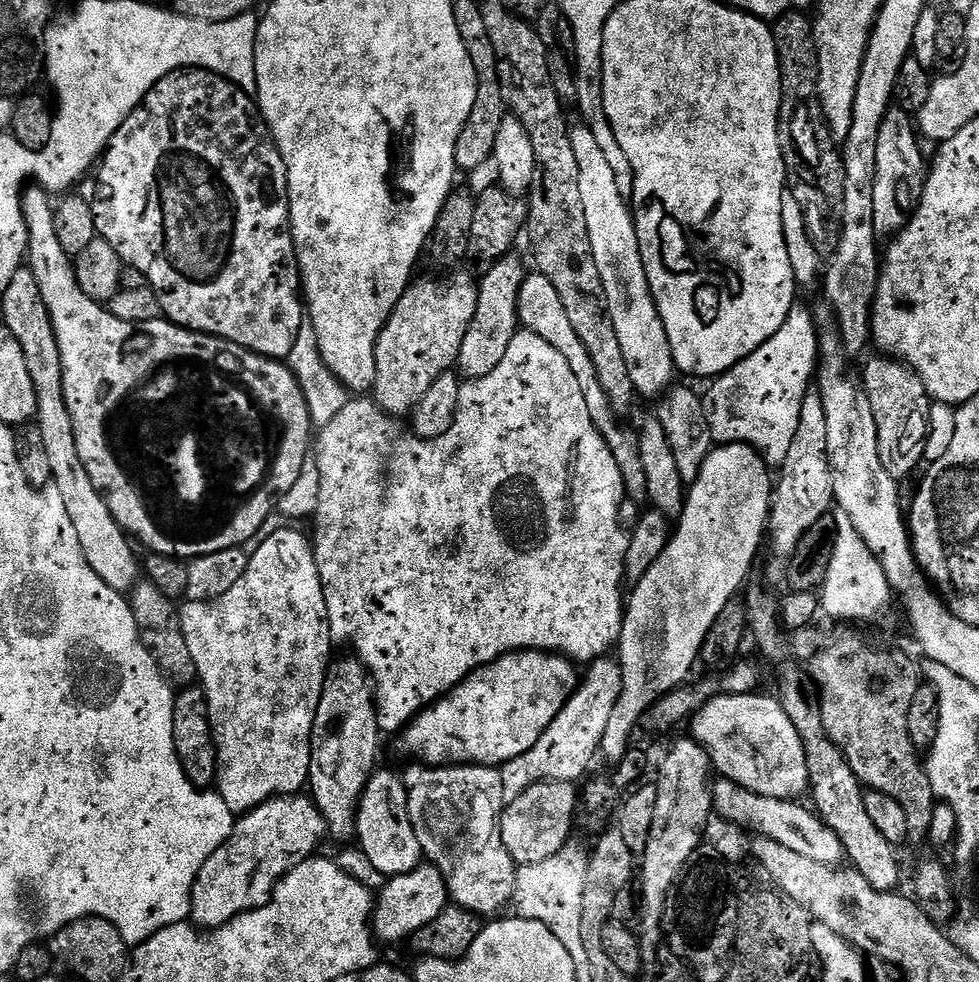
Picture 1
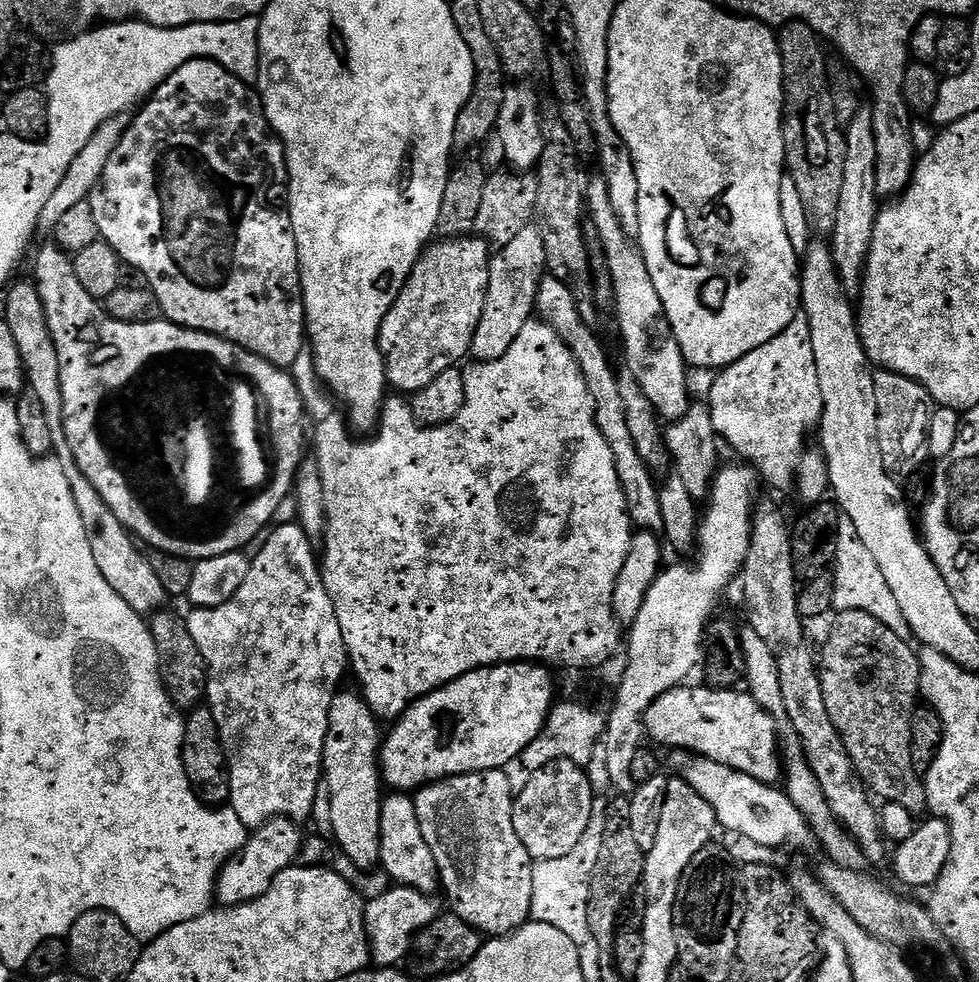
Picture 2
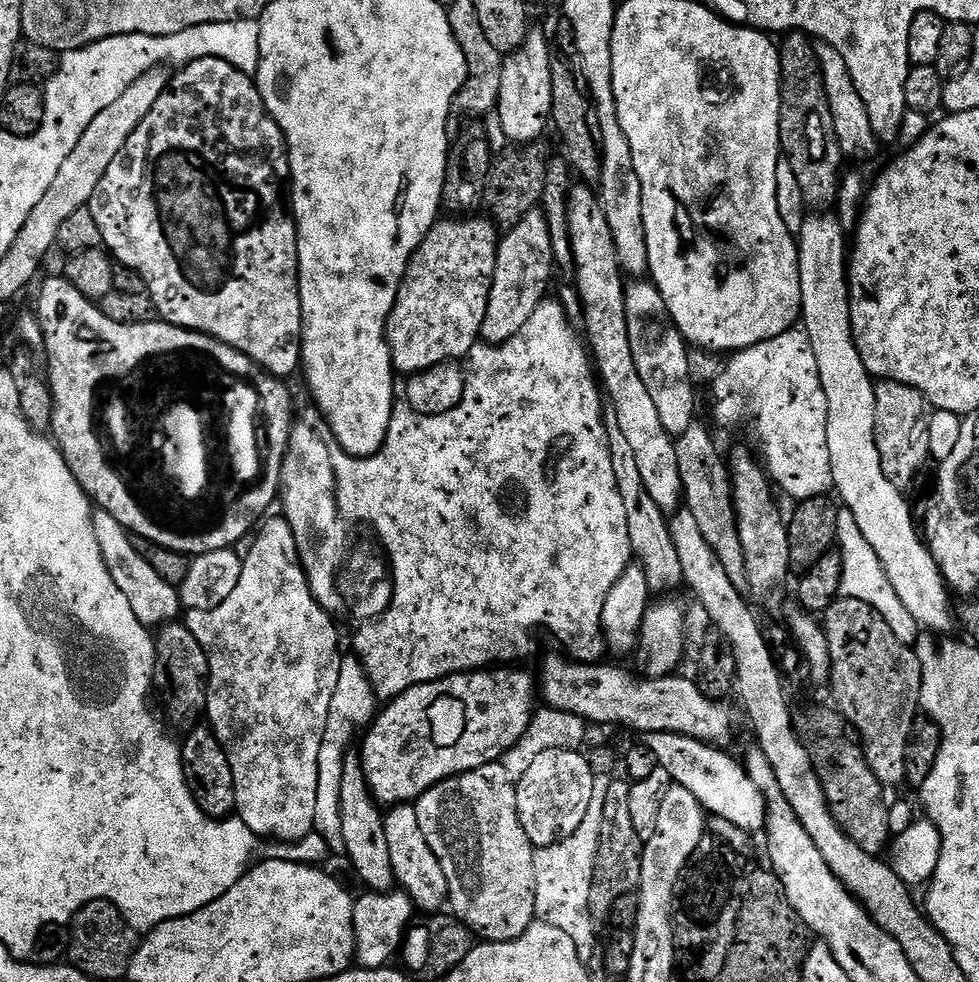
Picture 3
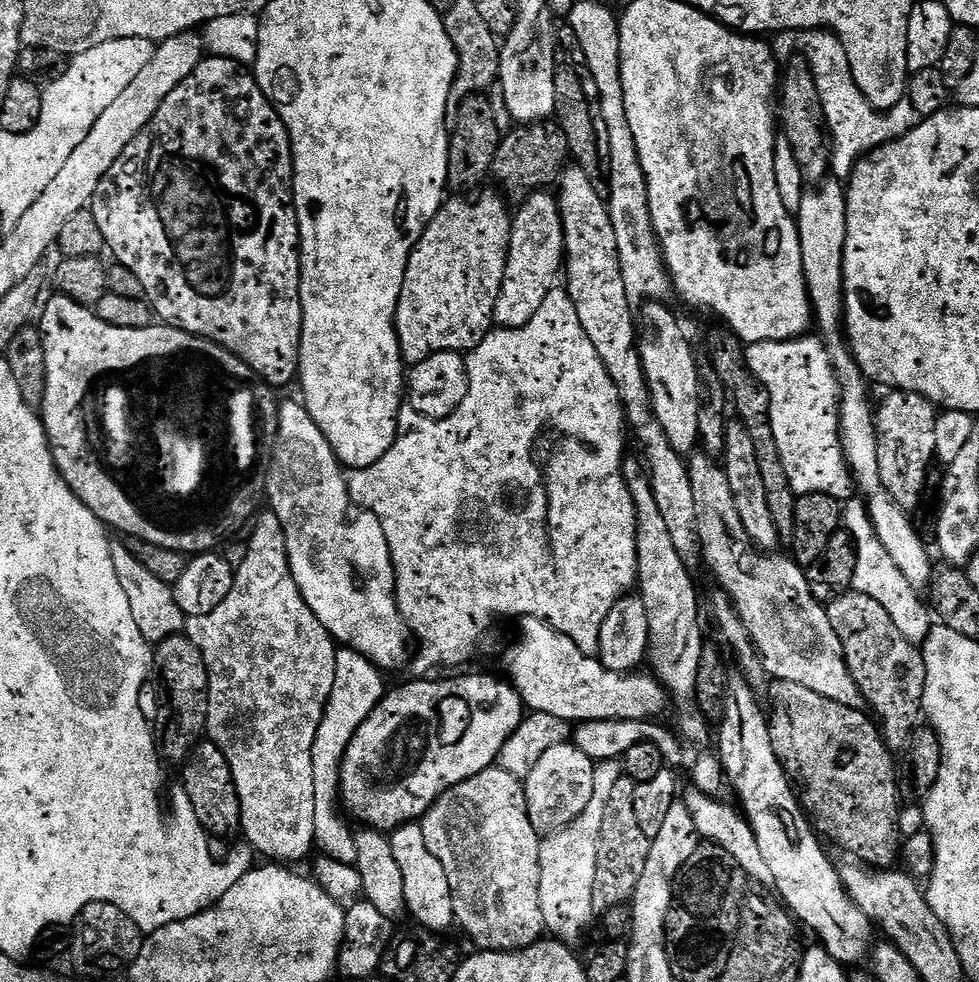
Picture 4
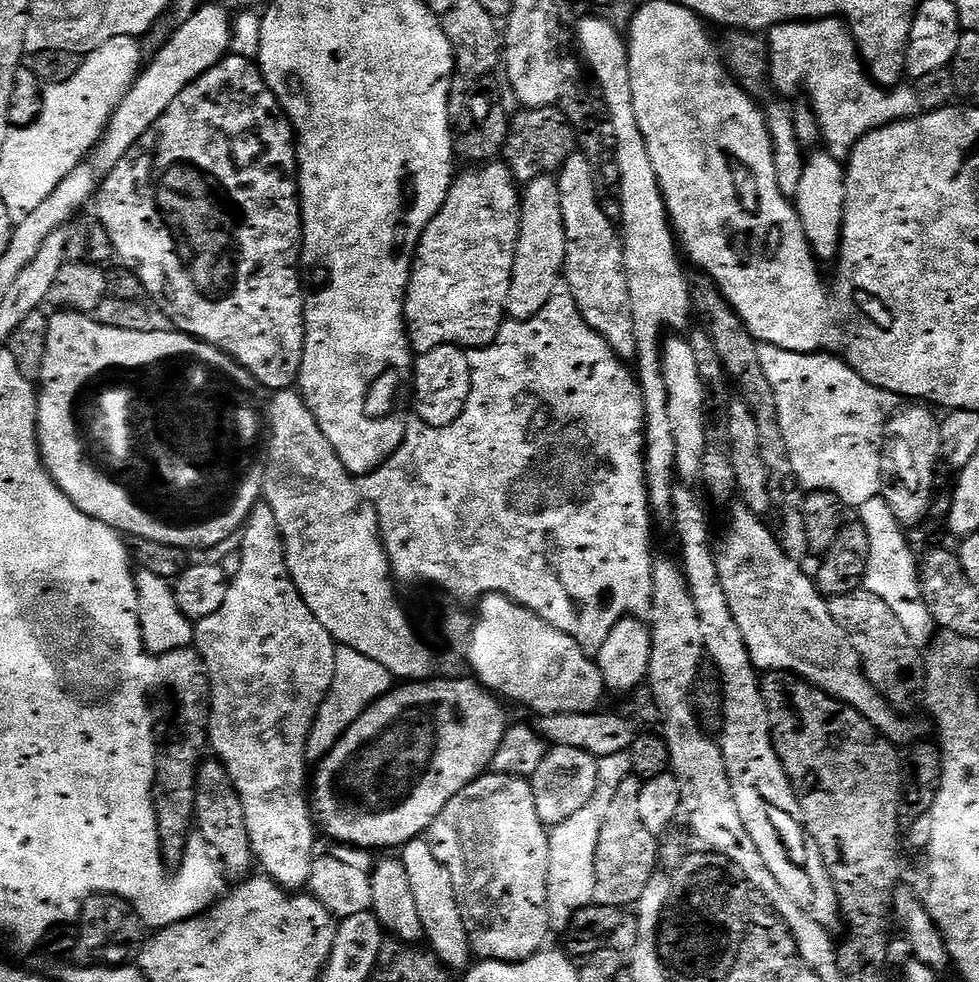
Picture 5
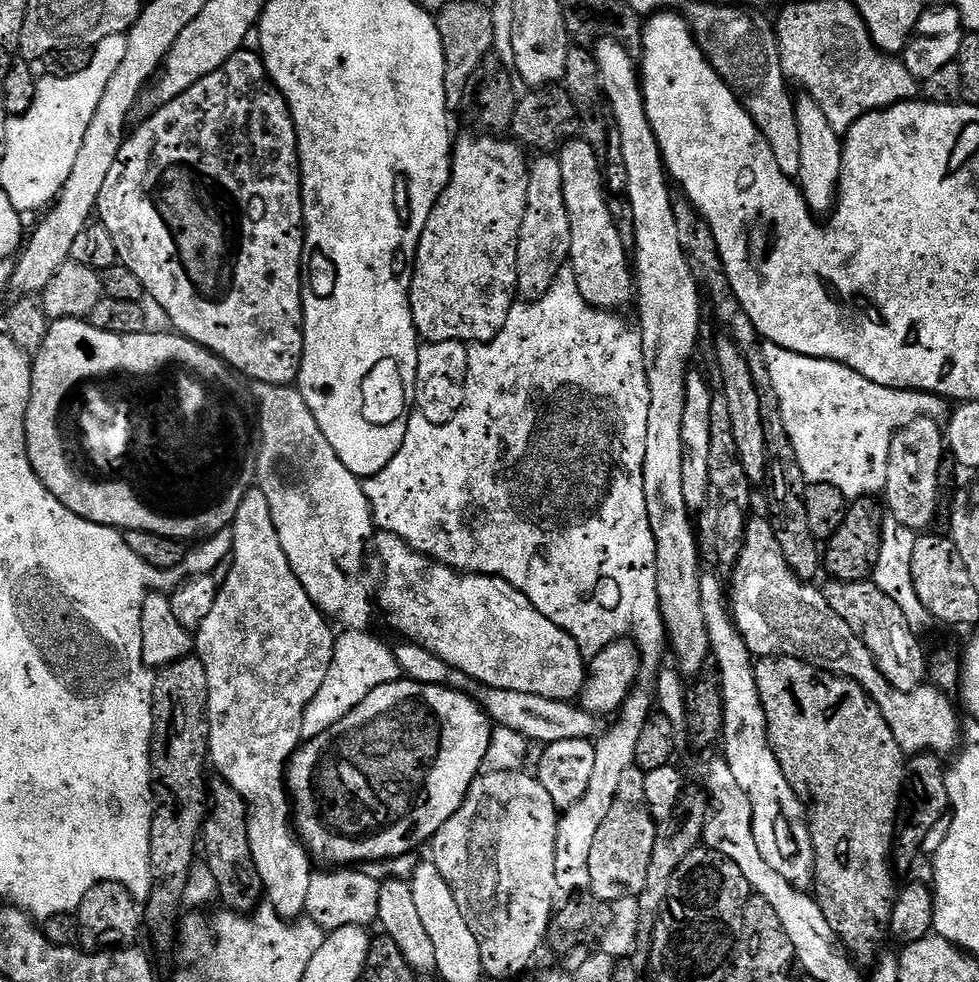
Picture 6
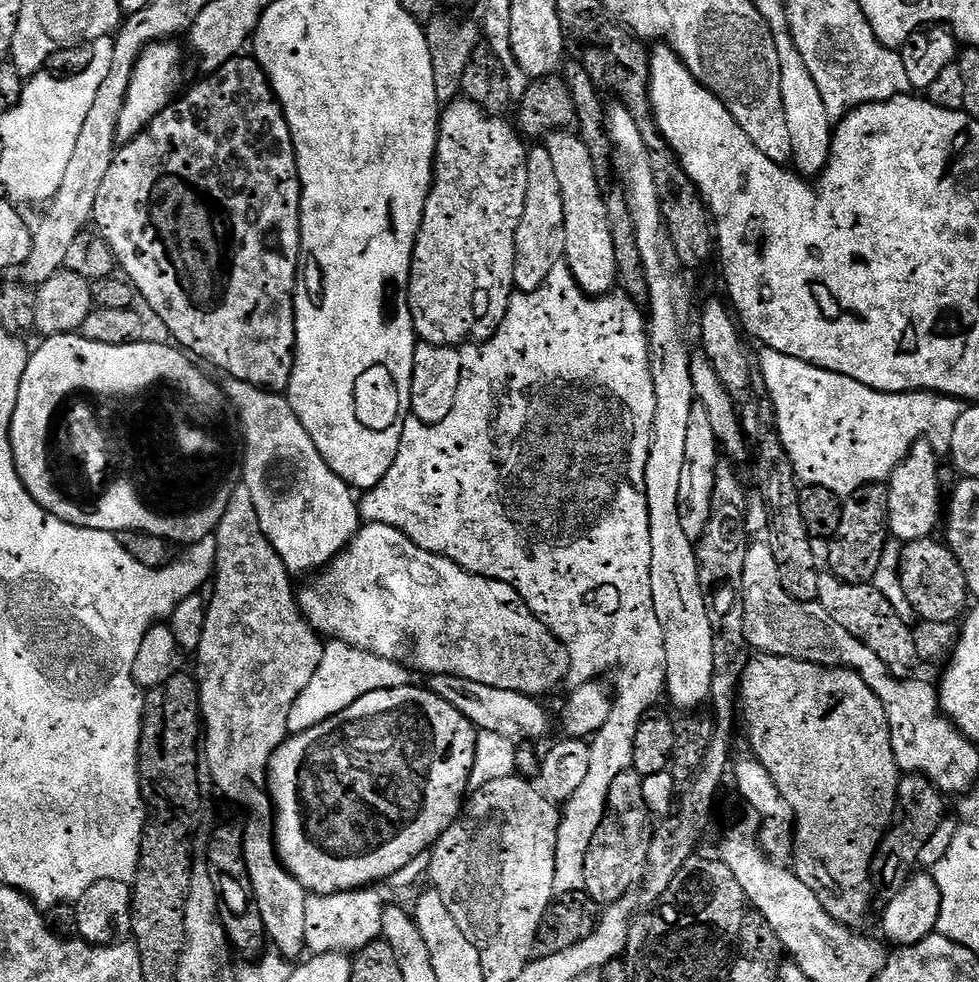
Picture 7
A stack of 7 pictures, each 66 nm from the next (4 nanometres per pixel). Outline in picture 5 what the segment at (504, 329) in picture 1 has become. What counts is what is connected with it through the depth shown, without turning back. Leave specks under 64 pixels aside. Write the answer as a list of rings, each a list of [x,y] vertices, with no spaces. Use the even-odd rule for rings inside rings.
[[[549,174],[539,176],[527,181],[523,185],[520,197],[520,233],[518,234],[518,250],[514,262],[514,274],[512,285],[508,295],[507,315],[513,320],[529,320],[557,291],[556,283],[559,285],[564,270],[564,259],[566,258],[566,226],[562,222],[562,198],[558,194],[558,182],[556,176]]]

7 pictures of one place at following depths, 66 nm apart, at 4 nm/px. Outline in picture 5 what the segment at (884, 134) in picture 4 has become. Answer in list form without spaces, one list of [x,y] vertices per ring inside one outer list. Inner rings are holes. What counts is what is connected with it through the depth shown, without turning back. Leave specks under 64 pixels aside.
[[[828,17],[820,20],[807,20],[807,21],[792,21],[790,23],[780,23],[778,26],[767,29],[766,43],[768,45],[768,62],[769,62],[769,79],[775,88],[784,96],[794,94],[798,88],[804,84],[809,96],[810,106],[819,120],[821,139],[825,148],[832,157],[841,162],[847,161],[851,156],[853,146],[865,136],[868,132],[872,132],[876,128],[883,128],[891,124],[895,120],[908,119],[911,116],[917,116],[921,113],[921,106],[918,102],[918,96],[915,89],[908,84],[897,85],[893,90],[885,90],[880,87],[878,83],[872,80],[871,76],[867,73],[864,67],[863,60],[860,57],[860,52],[857,50],[856,40],[853,38],[851,28],[839,17]]]

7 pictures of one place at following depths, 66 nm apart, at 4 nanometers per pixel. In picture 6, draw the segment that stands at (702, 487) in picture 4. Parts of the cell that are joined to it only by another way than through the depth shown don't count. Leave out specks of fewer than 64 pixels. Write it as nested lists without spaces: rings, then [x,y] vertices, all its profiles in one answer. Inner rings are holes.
[[[749,519],[734,571],[736,571],[737,584],[730,588],[730,611],[732,619],[736,622],[736,628],[740,631],[740,636],[751,650],[753,657],[792,657],[814,665],[824,672],[844,676],[862,685],[864,692],[878,706],[883,720],[890,726],[894,740],[898,742],[899,748],[906,756],[920,755],[923,752],[946,756],[952,751],[952,753],[957,751],[962,740],[962,722],[956,718],[951,702],[945,697],[947,695],[933,684],[923,684],[914,691],[908,692],[891,687],[890,682],[886,681],[880,668],[877,667],[869,648],[854,634],[854,630],[844,621],[843,615],[839,611],[835,612],[828,605],[827,598],[818,589],[812,588],[816,586],[798,579],[792,573],[786,558],[782,558],[782,546],[778,546],[778,538],[774,538],[774,530],[767,519]]]

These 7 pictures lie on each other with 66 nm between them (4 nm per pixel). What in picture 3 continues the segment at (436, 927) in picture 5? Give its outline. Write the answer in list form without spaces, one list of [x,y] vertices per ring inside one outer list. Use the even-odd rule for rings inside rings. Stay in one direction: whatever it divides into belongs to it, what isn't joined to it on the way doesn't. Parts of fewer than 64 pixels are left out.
[[[412,804],[396,806],[385,815],[386,843],[390,846],[390,866],[394,866],[397,885],[408,893],[413,905],[427,914],[436,914],[440,907],[448,904],[448,883],[446,874],[434,858],[434,850],[426,843],[422,826],[418,826],[418,814]]]

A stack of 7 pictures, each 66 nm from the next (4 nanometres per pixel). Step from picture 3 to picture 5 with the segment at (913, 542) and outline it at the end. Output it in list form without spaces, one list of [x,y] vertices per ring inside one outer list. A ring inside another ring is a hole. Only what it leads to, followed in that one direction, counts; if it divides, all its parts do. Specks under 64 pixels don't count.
[[[816,150],[807,157],[798,182],[798,194],[794,198],[796,213],[802,222],[802,230],[810,242],[817,261],[835,261],[840,254],[840,235],[844,225],[844,203],[846,186],[844,185],[845,165],[825,150]]]

